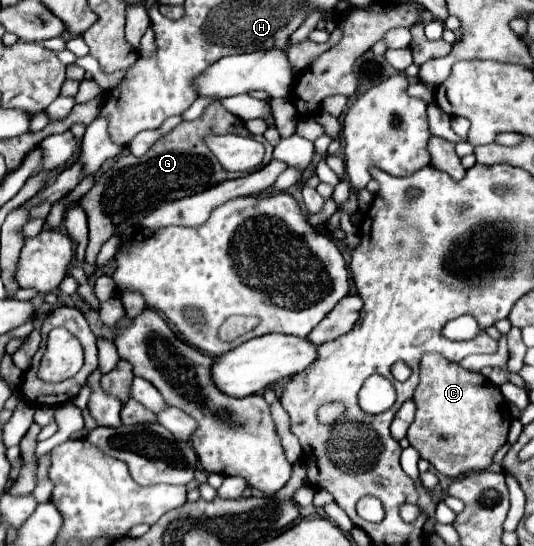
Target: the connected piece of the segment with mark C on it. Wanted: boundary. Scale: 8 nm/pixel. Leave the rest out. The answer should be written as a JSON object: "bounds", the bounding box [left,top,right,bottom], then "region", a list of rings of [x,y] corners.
{"bounds":[408,354,510,478],"region":[[[426,354],[420,362],[420,384],[414,402],[418,410],[408,428],[410,446],[448,478],[488,468],[496,450],[506,444],[510,430],[508,406],[502,392],[482,374],[468,372],[438,354]]]}

